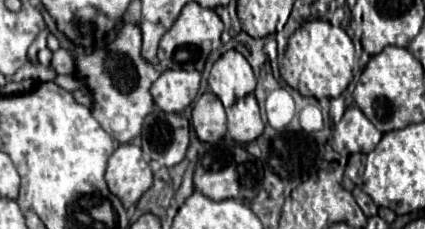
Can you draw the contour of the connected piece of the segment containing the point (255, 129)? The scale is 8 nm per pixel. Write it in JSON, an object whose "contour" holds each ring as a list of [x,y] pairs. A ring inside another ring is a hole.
{"contour":[[[254,94],[240,98],[228,110],[228,134],[238,144],[246,144],[246,142],[256,140],[262,134],[262,130],[264,130],[264,124],[262,124]]]}

